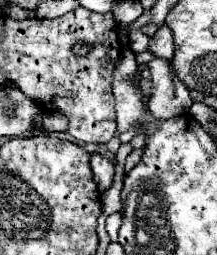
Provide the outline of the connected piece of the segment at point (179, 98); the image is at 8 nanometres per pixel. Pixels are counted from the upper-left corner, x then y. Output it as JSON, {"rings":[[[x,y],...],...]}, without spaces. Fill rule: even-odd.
{"rings":[[[156,58],[148,62],[152,72],[152,94],[148,100],[148,108],[156,118],[170,118],[178,112],[188,112],[192,98],[188,94],[186,84],[176,76],[172,60]]]}

